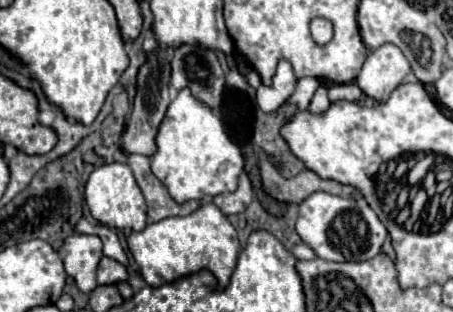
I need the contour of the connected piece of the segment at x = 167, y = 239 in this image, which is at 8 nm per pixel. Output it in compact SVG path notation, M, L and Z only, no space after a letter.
M203 202L189 216L165 218L147 224L141 232L129 232L127 244L149 286L161 286L207 268L215 274L219 286L225 288L235 270L237 256L241 250L237 230L231 226L227 216L217 210L213 202Z

